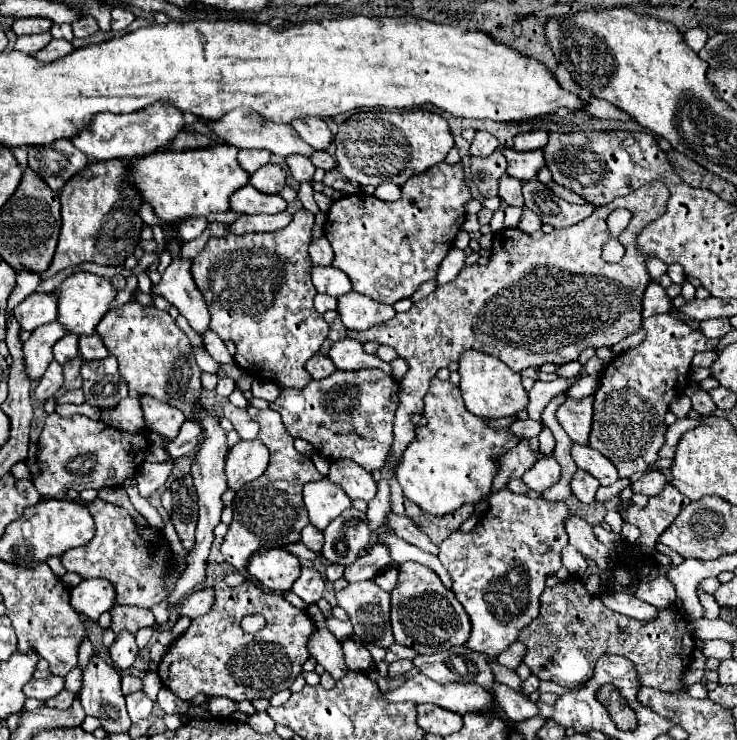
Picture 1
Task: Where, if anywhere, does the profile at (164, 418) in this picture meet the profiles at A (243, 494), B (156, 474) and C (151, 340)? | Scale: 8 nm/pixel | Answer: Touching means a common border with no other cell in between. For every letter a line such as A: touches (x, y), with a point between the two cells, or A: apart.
A: apart
B: apart
C: touches (164, 402)

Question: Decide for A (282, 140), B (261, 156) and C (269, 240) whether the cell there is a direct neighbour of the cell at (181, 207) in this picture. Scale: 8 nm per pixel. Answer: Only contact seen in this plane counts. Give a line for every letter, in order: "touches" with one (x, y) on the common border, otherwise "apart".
A: touches (230, 144)
B: touches (241, 165)
C: apart

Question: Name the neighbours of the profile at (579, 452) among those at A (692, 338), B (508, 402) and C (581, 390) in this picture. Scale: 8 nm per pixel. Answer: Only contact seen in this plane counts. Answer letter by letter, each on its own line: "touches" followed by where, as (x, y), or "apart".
A: touches (607, 458)
B: apart
C: apart

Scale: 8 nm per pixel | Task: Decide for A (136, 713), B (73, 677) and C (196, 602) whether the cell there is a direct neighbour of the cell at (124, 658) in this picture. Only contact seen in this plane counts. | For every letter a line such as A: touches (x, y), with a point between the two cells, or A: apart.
A: apart
B: apart
C: apart

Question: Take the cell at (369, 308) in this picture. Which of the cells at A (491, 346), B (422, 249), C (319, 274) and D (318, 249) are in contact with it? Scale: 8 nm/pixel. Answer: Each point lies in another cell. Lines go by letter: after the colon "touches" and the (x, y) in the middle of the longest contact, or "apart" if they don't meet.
A: touches (372, 326)
B: touches (372, 298)
C: touches (344, 294)
D: apart

